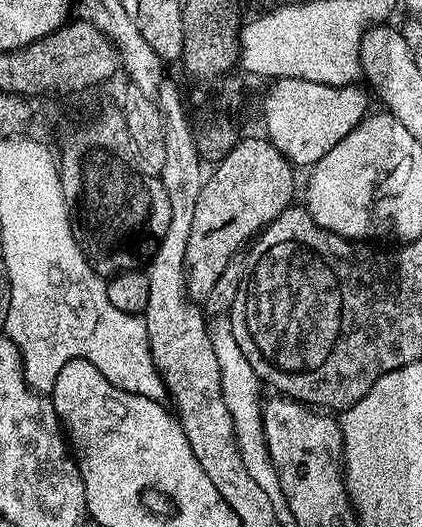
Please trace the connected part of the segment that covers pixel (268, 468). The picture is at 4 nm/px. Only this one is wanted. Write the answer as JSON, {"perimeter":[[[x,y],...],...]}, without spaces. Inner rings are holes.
{"perimeter":[[[217,318],[211,324],[210,334],[214,353],[218,357],[220,366],[220,392],[224,395],[226,409],[232,414],[232,424],[236,430],[236,445],[240,448],[240,456],[254,481],[266,489],[279,488],[278,475],[272,464],[272,458],[266,445],[264,436],[264,421],[262,418],[262,380],[256,375],[256,371],[246,361],[242,349],[232,332],[232,324],[227,318]]]}

